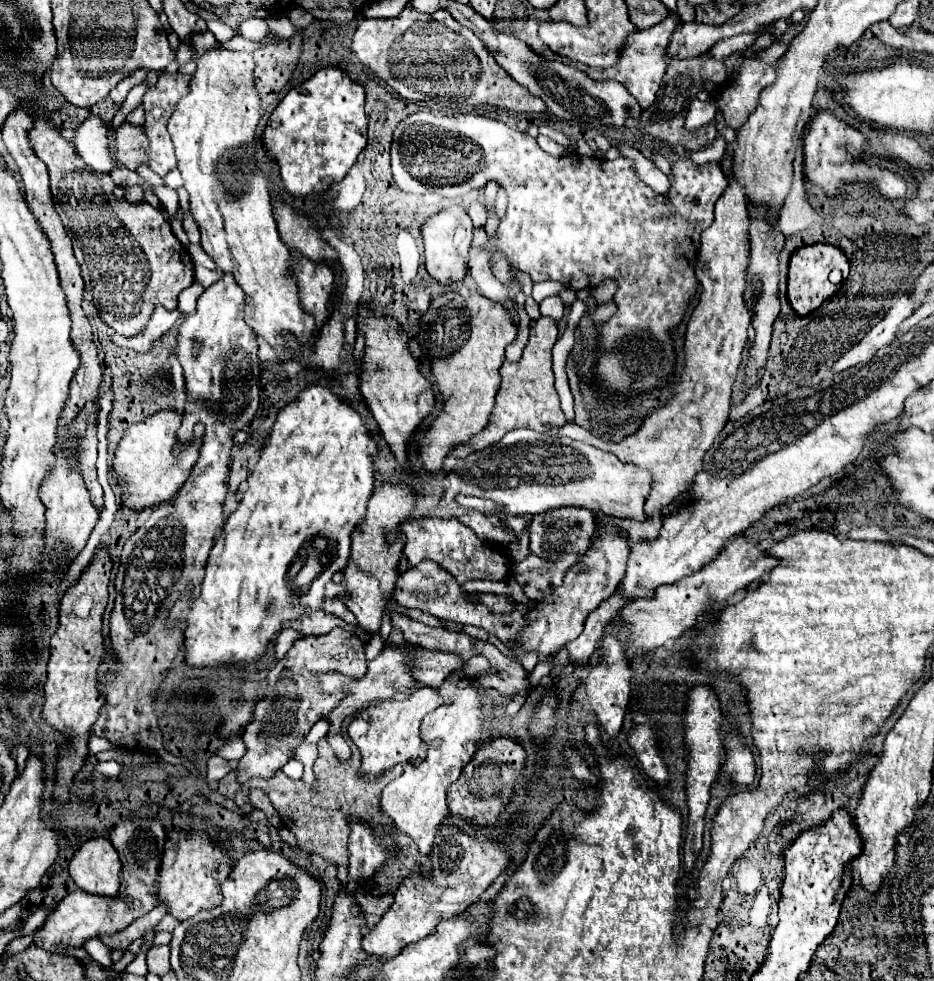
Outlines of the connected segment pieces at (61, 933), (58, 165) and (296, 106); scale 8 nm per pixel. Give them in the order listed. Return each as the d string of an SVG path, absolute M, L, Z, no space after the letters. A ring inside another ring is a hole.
M136 818L136 820L122 820L110 830L110 842L118 850L122 860L122 882L120 892L114 898L90 894L84 890L68 892L54 912L48 916L42 930L34 934L36 946L48 952L60 952L68 946L80 948L84 940L98 936L98 934L116 934L124 930L130 922L150 912L156 904L156 884L160 872L160 860L164 856L166 844L166 828L158 818Z
M36 112L34 116L36 120L34 120L34 128L30 130L32 132L30 140L32 140L34 152L50 170L50 188L52 188L56 212L62 218L62 224L72 240L74 254L86 282L86 290L90 290L100 318L116 334L134 336L138 330L146 326L146 320L152 314L154 306L176 310L178 294L194 282L192 258L188 252L184 252L184 246L172 234L170 224L164 220L158 208L152 208L150 204L128 204L126 200L118 200L112 192L114 182L104 182L104 176L96 176L92 170L88 170L82 164L82 160L76 156L76 152L72 150L70 140L62 138L48 118Z
M322 68L284 96L272 112L262 134L262 144L270 160L278 166L284 190L294 198L302 198L328 190L346 176L366 146L366 128L364 88L352 82L340 68Z

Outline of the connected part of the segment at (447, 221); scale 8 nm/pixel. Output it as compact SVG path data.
M450 206L450 208L440 210L438 214L430 216L424 222L422 238L424 238L424 264L426 264L428 274L442 284L460 282L466 276L468 250L472 242L472 220L468 212L460 206Z

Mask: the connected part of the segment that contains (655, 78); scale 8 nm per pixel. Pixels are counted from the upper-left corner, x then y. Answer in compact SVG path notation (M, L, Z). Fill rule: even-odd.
M672 12L664 22L648 28L648 30L636 30L632 32L632 36L628 36L628 40L624 42L624 48L620 50L620 58L616 64L608 66L608 68L590 68L586 66L586 74L590 78L596 78L596 80L604 80L604 78L612 78L612 80L618 80L622 82L628 92L632 92L632 96L640 102L642 108L648 108L652 106L652 102L656 100L656 92L662 84L662 76L664 72L668 70L668 64L672 62L672 58L668 56L666 48L668 48L668 40L672 36L672 32L682 24L680 16L676 12Z

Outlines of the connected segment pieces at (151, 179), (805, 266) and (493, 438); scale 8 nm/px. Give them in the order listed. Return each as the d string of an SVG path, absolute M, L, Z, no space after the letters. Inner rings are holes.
M138 166L136 168L136 174L142 178L142 190L146 192L154 192L158 186L164 186L164 178L160 178L158 174L154 174L148 166Z
M830 244L802 246L790 256L790 266L788 266L788 300L790 300L790 306L796 310L798 316L806 316L808 312L814 312L816 308L820 308L820 304L826 298L830 298L838 290L838 286L828 280L828 274L834 268L840 268L844 278L848 276L848 258L844 256L844 252L840 248L830 246Z
M538 318L530 326L530 340L524 348L524 354L518 362L504 362L500 368L500 390L496 396L494 410L486 428L472 436L470 442L456 446L452 450L454 458L466 458L472 452L478 452L494 442L498 442L506 432L518 428L530 428L534 432L548 432L552 426L564 426L566 418L560 410L558 392L554 388L554 372L552 372L552 346L558 338L558 328L552 318Z

